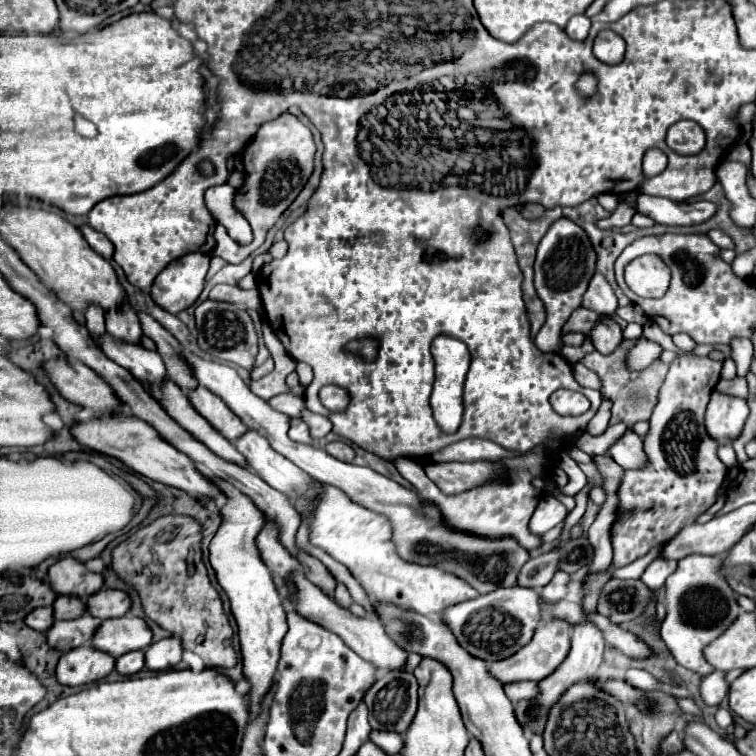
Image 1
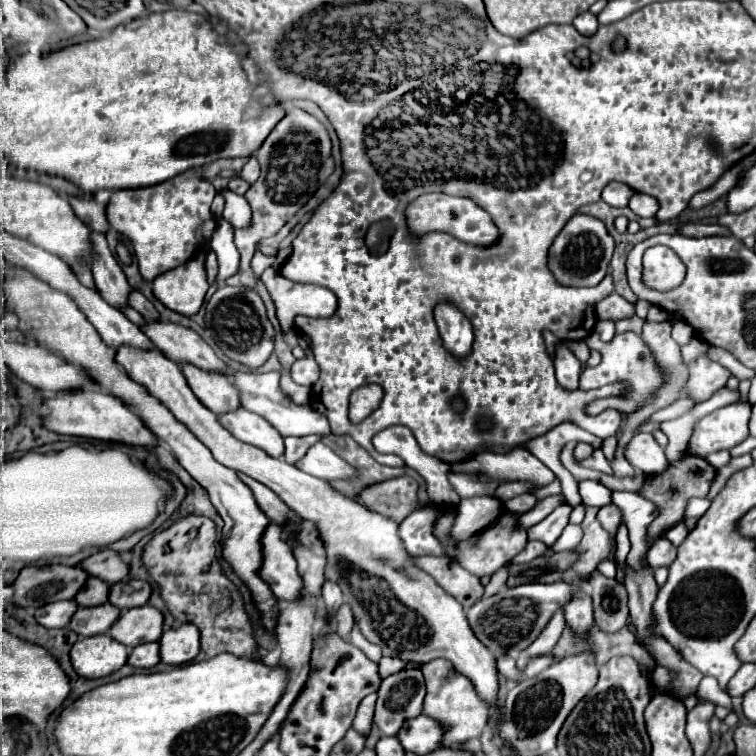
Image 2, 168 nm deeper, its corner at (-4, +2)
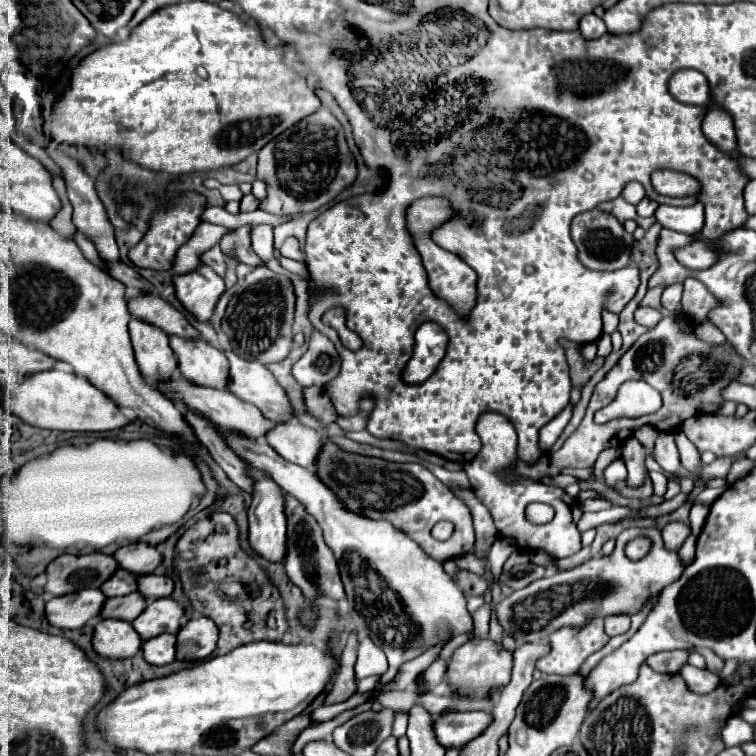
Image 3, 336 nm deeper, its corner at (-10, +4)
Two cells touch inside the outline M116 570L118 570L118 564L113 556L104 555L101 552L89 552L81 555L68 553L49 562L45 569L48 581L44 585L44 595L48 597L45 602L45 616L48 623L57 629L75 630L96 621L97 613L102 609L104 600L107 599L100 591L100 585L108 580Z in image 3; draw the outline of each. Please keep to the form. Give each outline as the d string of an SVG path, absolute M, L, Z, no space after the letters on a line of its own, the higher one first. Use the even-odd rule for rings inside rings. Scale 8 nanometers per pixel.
M89 552L60 555L45 569L48 581L44 585L44 595L63 597L82 589L100 588L116 570L118 564L109 554Z
M99 588L82 589L63 597L48 597L45 616L57 629L75 630L96 621L97 613L107 599Z

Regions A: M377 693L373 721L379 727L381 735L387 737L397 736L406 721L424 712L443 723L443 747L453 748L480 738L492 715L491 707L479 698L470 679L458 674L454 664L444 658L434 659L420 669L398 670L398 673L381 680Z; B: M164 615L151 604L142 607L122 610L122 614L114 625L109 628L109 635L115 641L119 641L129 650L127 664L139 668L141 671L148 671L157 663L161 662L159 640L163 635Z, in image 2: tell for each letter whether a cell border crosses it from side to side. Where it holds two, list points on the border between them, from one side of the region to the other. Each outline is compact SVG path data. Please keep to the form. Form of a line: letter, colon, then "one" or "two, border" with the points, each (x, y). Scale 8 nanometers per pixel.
A: two, border (421, 668), (426, 689), (422, 701), (423, 711)
B: two, border (158, 641), (137, 644), (129, 650)

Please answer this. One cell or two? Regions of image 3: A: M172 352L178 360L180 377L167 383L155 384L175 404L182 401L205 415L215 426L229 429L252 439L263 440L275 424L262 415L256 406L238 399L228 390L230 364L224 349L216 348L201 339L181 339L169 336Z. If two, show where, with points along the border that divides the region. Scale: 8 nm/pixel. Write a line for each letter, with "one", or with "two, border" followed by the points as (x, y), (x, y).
A: two, border (180, 377), (199, 386), (227, 390)

